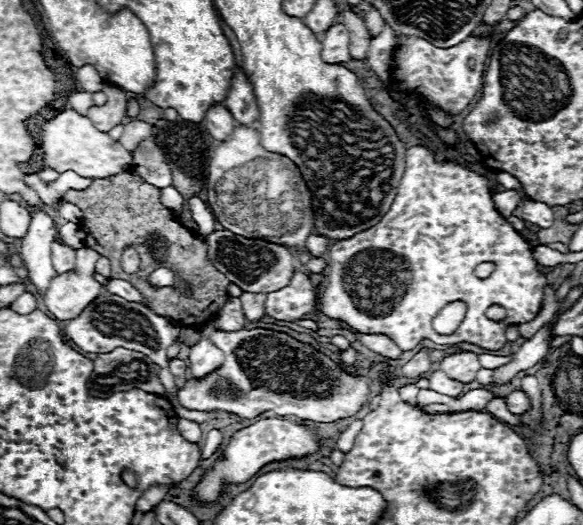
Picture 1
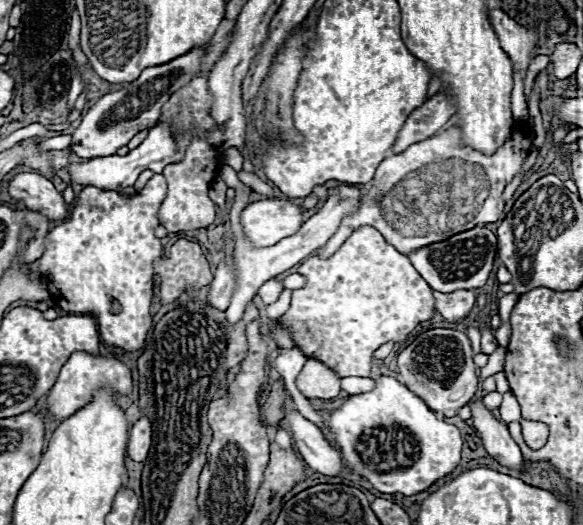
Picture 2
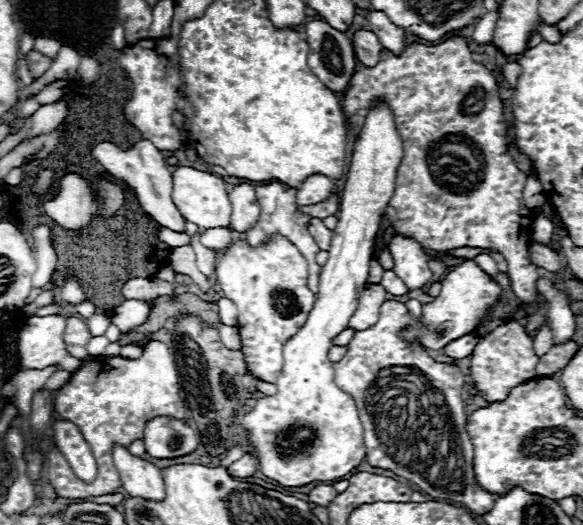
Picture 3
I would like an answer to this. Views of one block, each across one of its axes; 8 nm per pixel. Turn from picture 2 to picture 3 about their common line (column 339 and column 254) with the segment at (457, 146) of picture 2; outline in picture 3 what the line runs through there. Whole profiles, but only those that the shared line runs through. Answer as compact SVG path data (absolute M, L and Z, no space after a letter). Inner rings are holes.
M266 182L266 184L256 186L256 198L258 198L258 204L260 204L260 220L248 232L248 238L246 238L248 244L252 244L252 248L256 248L256 244L268 244L268 236L274 236L274 234L288 236L288 240L292 240L292 244L296 244L296 248L300 248L300 254L308 260L308 286L314 294L318 294L318 276L320 276L320 270L322 270L322 266L316 264L318 246L308 232L310 216L300 214L296 210L296 190L288 188L282 182Z

